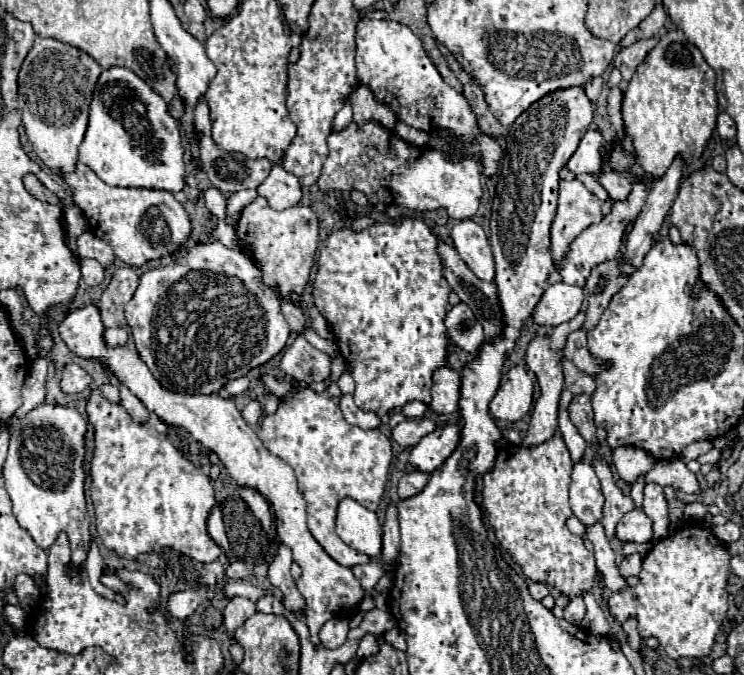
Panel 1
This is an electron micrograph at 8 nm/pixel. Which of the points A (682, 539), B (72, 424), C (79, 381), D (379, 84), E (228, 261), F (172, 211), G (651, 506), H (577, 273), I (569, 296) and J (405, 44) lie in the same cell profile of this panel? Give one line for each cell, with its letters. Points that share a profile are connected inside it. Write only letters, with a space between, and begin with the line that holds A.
A
B
C
D J
E
F
G
H
I

